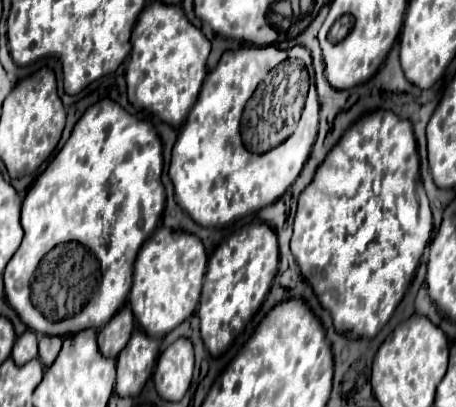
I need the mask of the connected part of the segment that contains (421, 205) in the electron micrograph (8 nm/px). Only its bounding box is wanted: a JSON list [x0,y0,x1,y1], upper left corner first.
[291,109,432,337]

